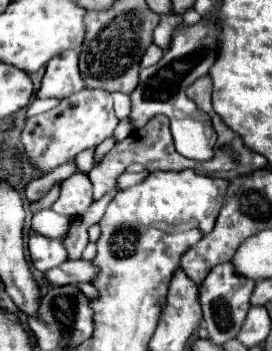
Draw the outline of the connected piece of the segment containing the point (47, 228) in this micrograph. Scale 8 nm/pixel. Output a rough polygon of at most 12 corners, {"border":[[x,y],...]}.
{"border":[[44,209],[32,217],[32,229],[64,239],[72,219]]}

